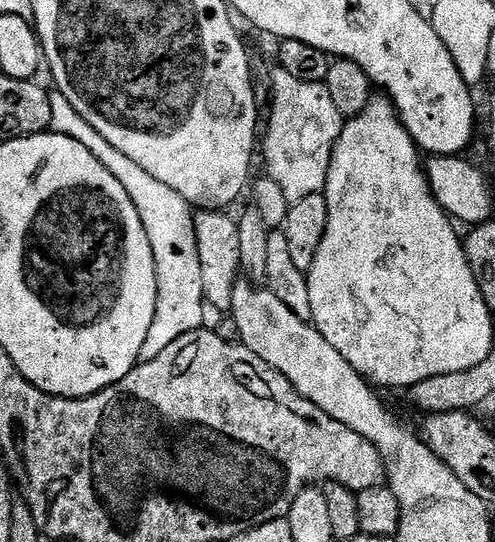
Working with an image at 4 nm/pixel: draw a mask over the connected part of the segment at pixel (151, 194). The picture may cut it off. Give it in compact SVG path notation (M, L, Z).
M57 96L51 100L50 127L55 134L65 135L78 145L86 145L102 165L118 179L122 189L134 201L134 209L138 209L138 217L142 217L142 225L149 238L150 249L154 255L154 269L158 281L158 297L156 298L156 312L150 321L150 331L146 333L146 341L142 344L140 362L154 361L162 349L168 348L171 343L178 341L191 331L199 331L205 326L204 309L206 302L202 289L202 266L198 255L198 241L195 237L194 208L186 202L170 185L162 185L158 177L150 177L142 165L134 165L130 157L118 153L104 137L99 135L78 113L74 113L65 98Z

